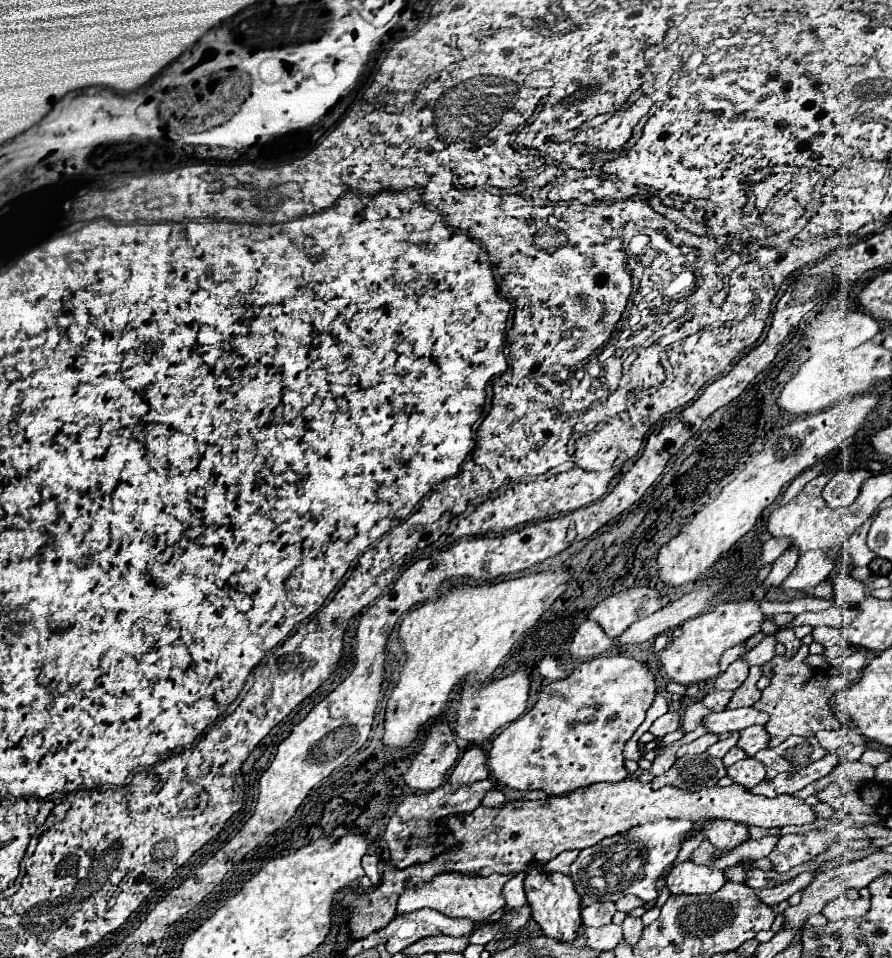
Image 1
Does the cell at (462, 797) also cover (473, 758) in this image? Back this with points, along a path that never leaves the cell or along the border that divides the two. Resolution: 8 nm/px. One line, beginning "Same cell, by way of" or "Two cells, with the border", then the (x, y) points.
Two cells, with the border (447, 782), (453, 787), (453, 790), (457, 790), (460, 786), (471, 786), (475, 782), (490, 778)

